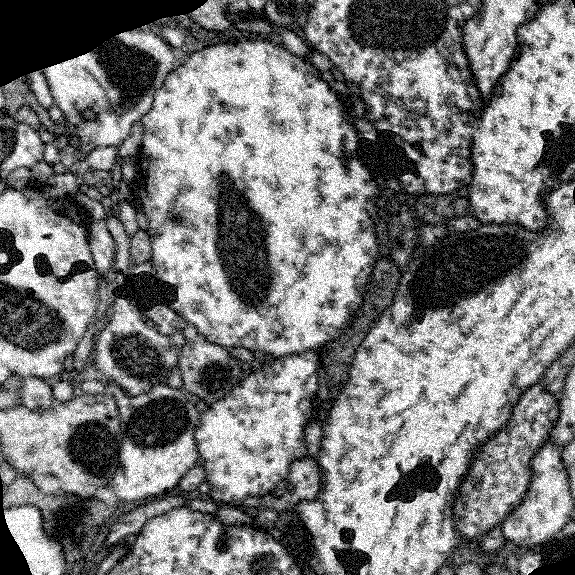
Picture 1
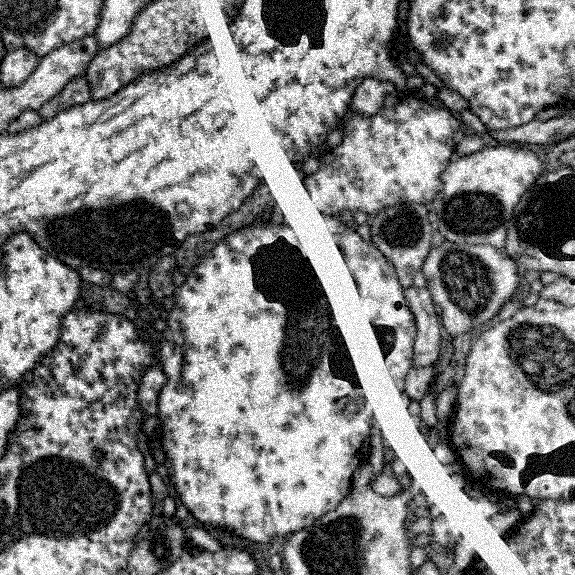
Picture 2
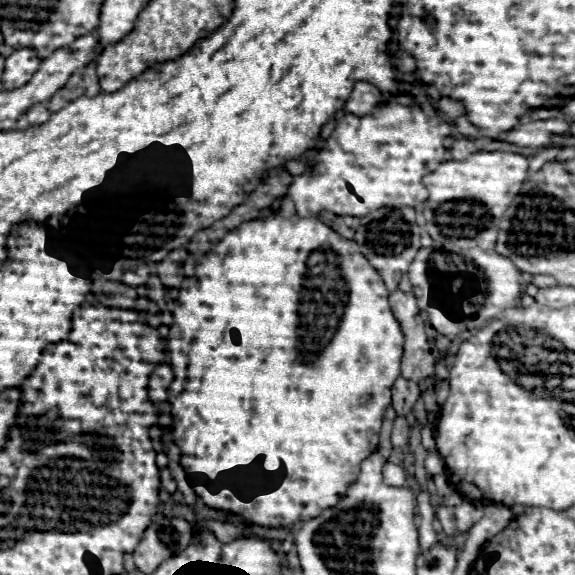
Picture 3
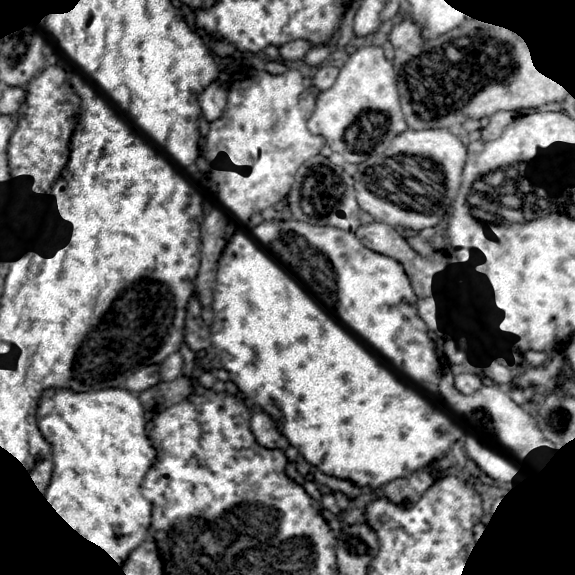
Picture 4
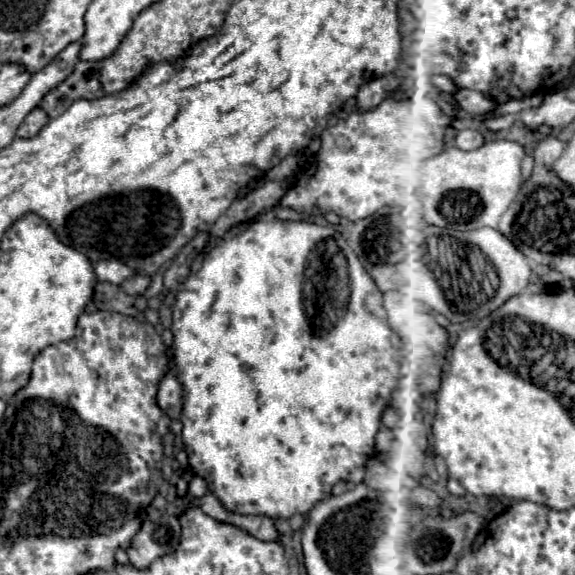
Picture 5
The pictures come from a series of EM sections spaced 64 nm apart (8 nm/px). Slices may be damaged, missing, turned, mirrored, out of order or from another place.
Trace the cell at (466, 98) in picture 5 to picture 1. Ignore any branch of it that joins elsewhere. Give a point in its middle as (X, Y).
(226, 514)

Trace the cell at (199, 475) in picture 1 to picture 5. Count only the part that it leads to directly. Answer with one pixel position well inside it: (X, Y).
(469, 140)

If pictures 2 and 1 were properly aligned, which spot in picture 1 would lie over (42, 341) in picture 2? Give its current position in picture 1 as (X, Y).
(482, 145)

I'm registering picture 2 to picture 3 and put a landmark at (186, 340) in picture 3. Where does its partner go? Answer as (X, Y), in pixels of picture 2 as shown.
(181, 343)

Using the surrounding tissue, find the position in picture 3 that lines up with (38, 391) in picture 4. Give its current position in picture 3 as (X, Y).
(26, 207)

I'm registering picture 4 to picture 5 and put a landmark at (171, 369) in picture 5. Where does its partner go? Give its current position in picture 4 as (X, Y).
(256, 407)

